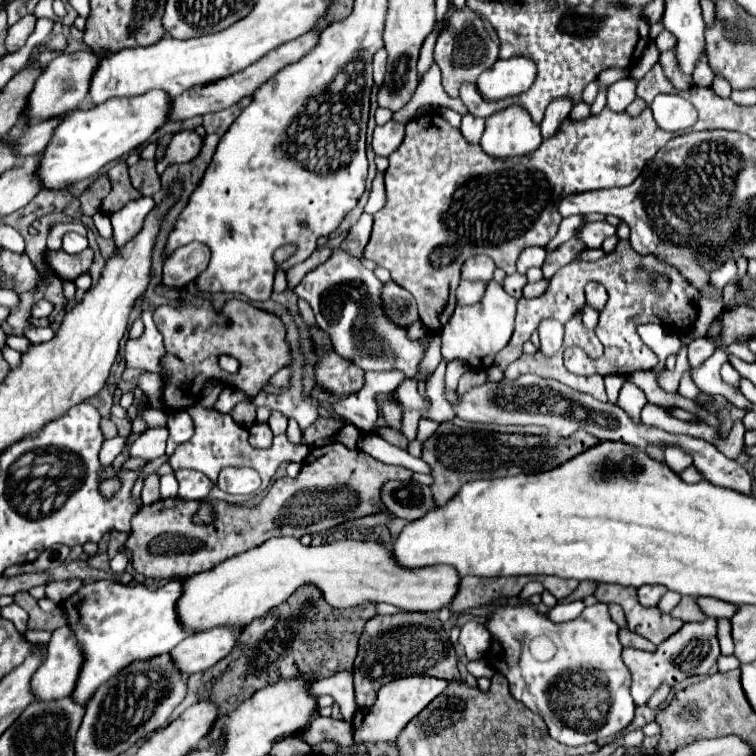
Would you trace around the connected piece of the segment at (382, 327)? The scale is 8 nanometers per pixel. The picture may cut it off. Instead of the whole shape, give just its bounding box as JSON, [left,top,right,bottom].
[294,248,424,376]

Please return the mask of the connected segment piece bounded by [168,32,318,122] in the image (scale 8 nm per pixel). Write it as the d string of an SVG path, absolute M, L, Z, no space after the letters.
M308 32L288 44L282 44L280 48L274 48L272 52L268 52L268 56L262 56L260 60L256 60L254 64L250 64L248 68L232 74L232 76L226 76L224 80L216 80L212 84L206 84L206 86L200 86L200 88L190 88L186 90L184 94L180 94L178 98L174 98L170 102L170 116L168 120L170 122L182 122L182 120L188 120L188 118L194 118L194 116L204 116L204 114L210 114L210 112L218 112L218 110L224 110L224 108L230 108L232 104L236 104L240 98L244 96L252 96L254 90L264 84L268 78L272 78L278 70L282 70L284 66L300 60L306 52L310 52L318 42L318 32Z

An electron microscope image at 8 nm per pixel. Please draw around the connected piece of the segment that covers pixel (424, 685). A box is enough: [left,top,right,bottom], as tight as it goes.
[354,676,448,744]

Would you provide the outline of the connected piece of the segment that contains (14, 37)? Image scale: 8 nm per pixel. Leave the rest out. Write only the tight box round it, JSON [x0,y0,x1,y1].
[6,14,36,52]

